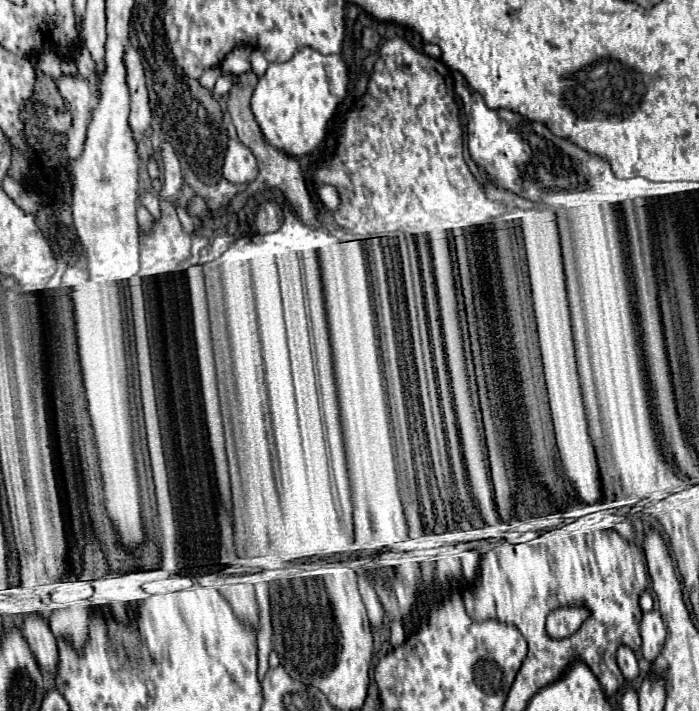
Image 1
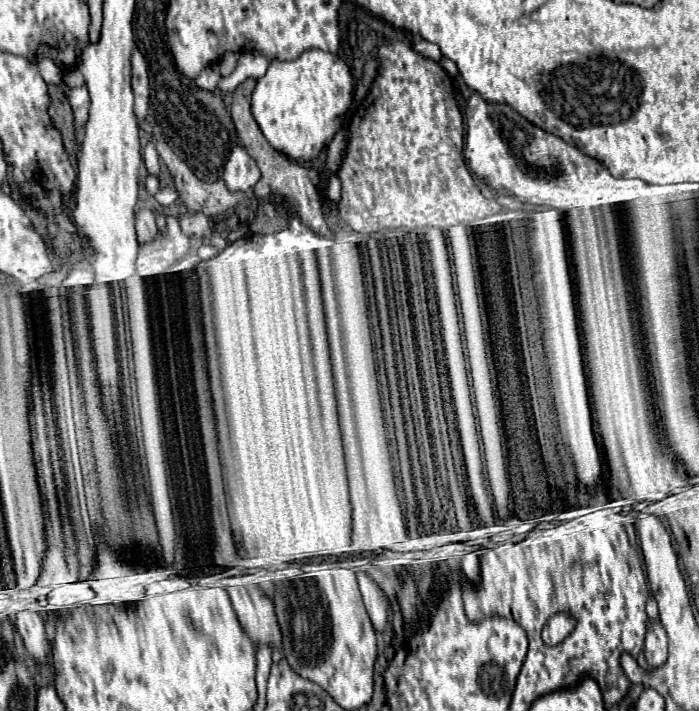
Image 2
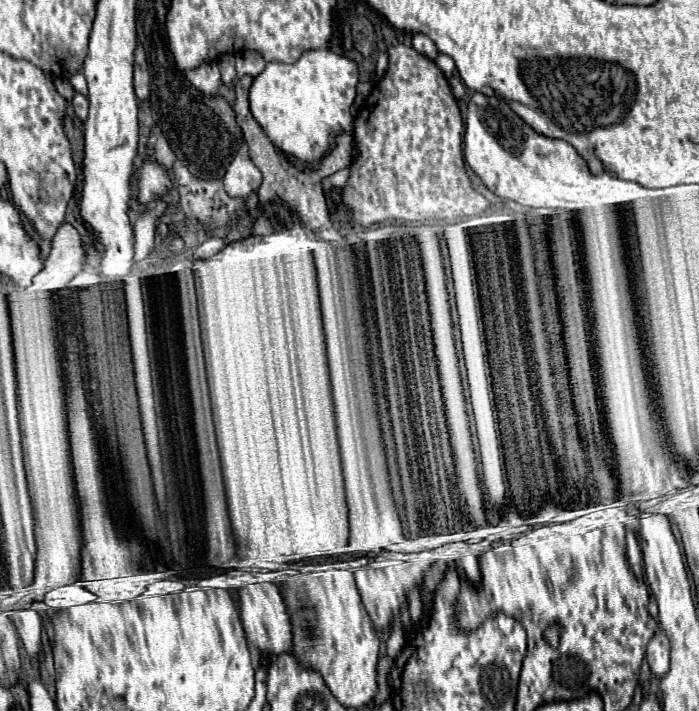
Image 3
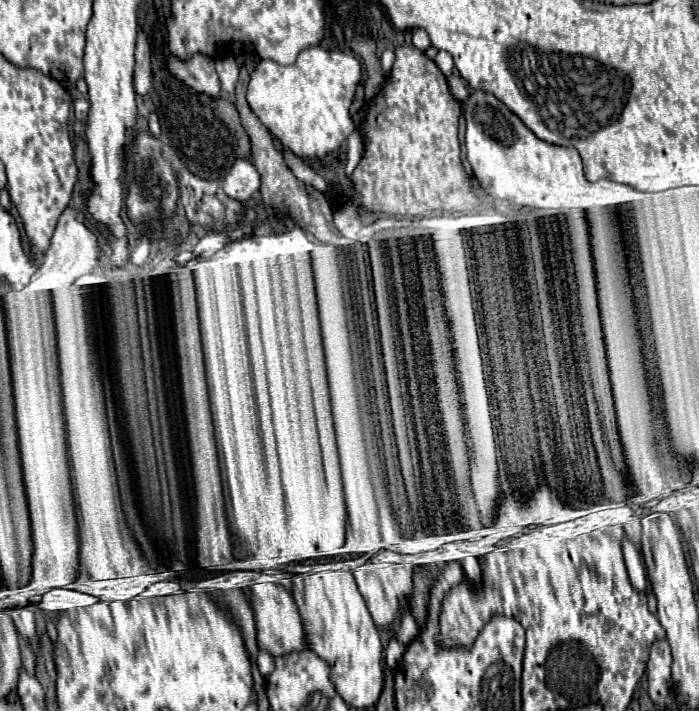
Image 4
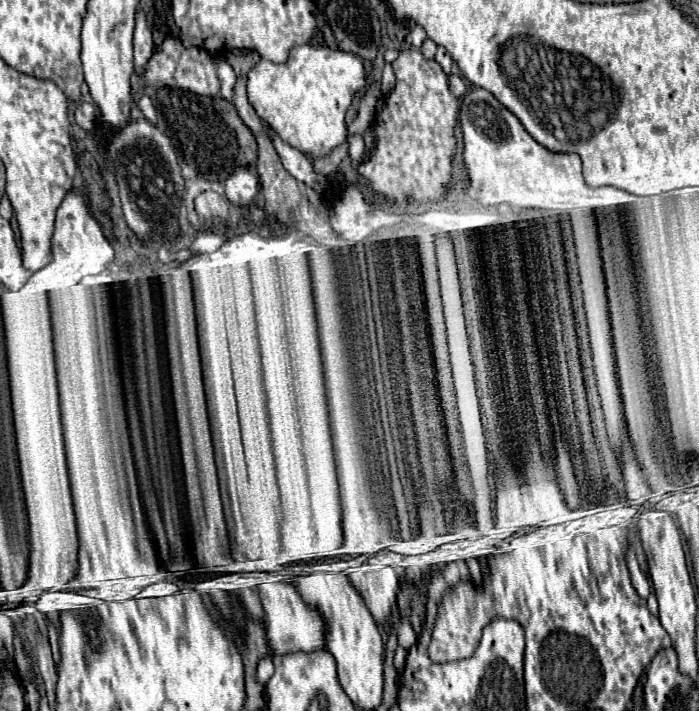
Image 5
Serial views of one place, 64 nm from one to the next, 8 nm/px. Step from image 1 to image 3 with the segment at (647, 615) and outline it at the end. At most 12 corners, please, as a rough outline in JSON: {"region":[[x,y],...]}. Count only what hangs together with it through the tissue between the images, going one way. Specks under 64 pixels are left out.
{"region":[[662,630],[648,642],[646,660],[656,676],[668,672],[668,638]]}

